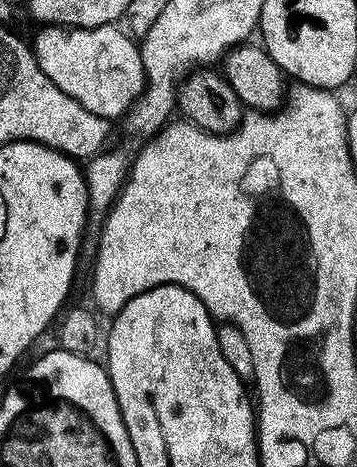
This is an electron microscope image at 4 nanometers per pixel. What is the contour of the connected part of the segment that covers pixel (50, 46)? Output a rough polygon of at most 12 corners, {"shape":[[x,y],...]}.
{"shape":[[46,24],[44,76],[107,120],[145,93],[141,49],[121,25]]}

